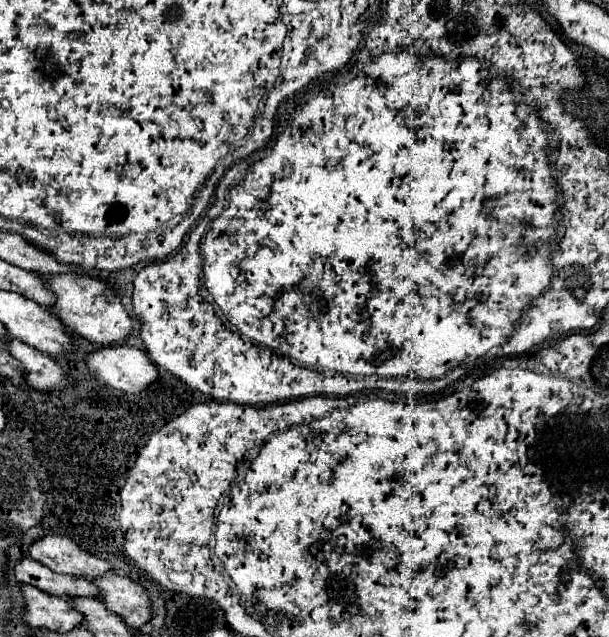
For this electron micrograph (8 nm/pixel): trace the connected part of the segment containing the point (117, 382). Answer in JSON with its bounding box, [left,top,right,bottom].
[85,344,159,394]

